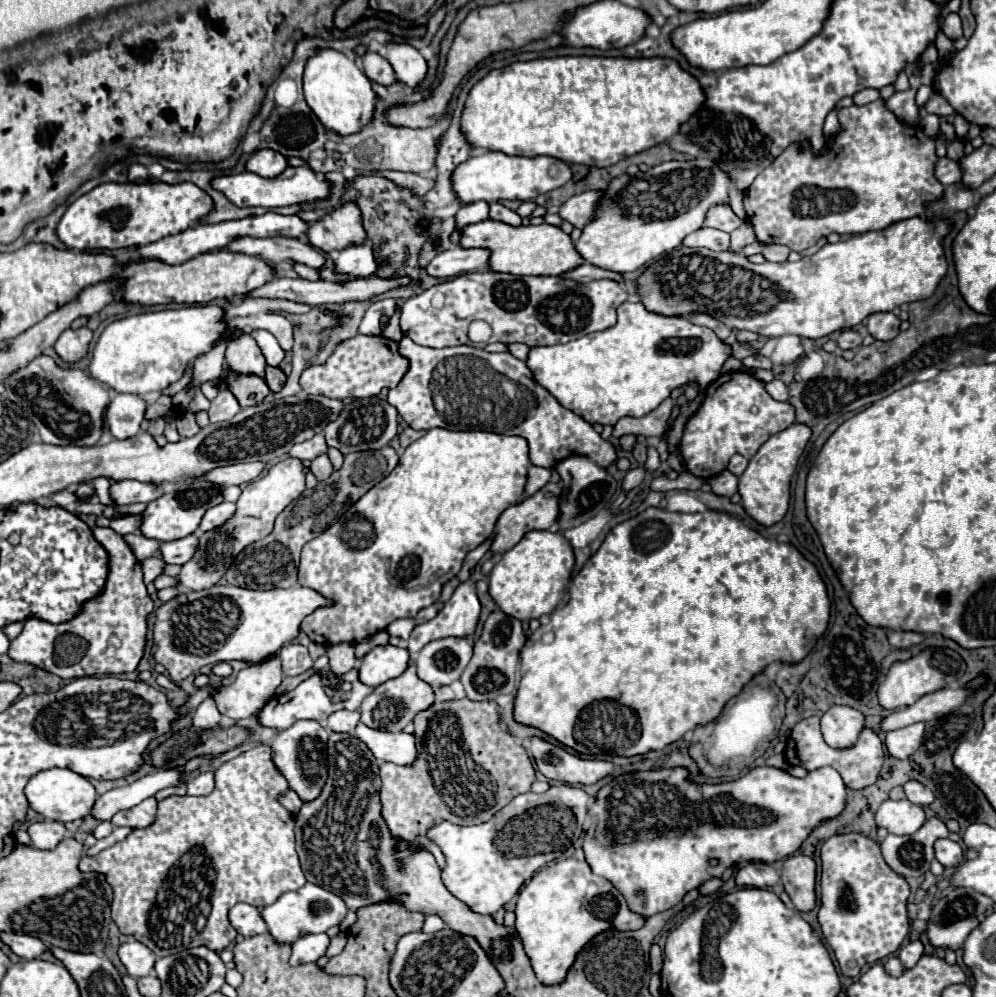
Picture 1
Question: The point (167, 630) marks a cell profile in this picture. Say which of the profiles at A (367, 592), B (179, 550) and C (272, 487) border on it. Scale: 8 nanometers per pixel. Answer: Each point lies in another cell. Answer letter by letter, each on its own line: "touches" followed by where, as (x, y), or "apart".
A: touches (318, 606)
B: apart
C: touches (200, 590)

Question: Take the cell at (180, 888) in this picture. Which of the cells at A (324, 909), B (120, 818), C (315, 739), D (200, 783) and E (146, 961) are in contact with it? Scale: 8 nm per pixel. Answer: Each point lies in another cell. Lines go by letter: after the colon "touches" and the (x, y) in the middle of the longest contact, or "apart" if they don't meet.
A: touches (285, 892)
B: touches (153, 821)
C: touches (279, 769)
D: touches (206, 794)
E: touches (145, 945)

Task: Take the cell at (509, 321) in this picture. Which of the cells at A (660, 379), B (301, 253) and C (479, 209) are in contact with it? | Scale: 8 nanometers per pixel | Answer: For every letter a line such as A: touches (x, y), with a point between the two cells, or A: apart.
A: touches (584, 334)
B: apart
C: apart

